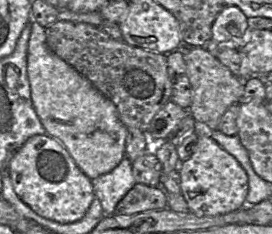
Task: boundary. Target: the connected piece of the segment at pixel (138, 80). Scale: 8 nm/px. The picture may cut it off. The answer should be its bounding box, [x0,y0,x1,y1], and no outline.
[45,20,171,132]

